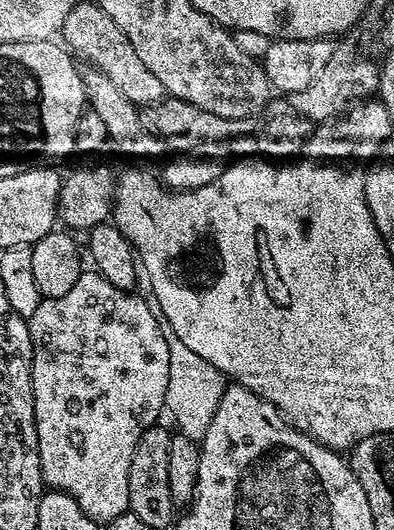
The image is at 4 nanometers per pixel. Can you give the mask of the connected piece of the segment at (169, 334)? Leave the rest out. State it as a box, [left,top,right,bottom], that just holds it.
[157,315,227,442]

